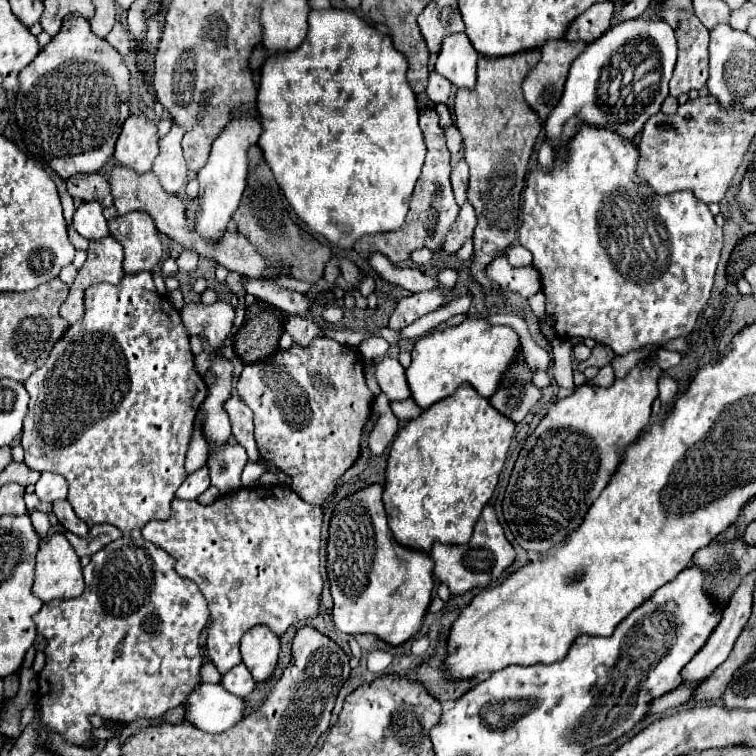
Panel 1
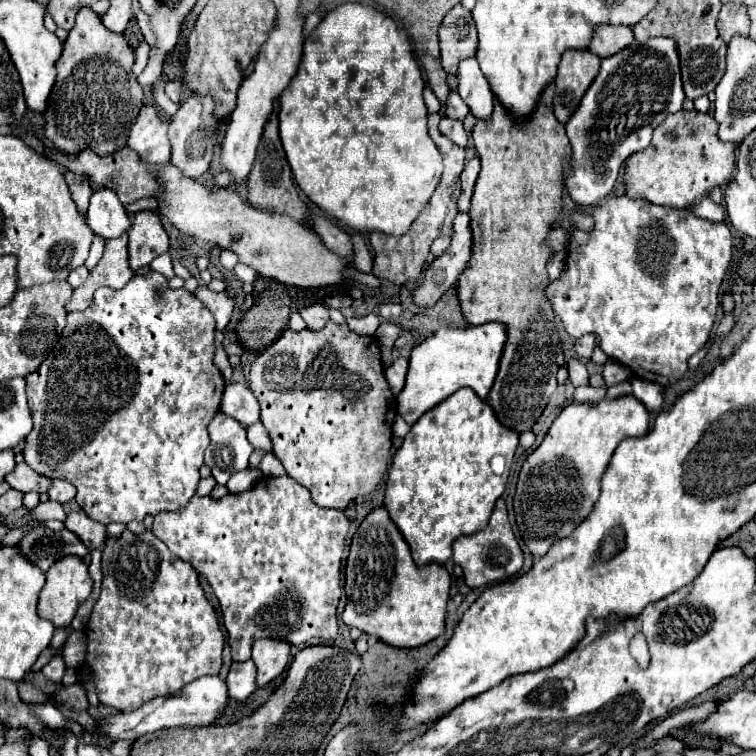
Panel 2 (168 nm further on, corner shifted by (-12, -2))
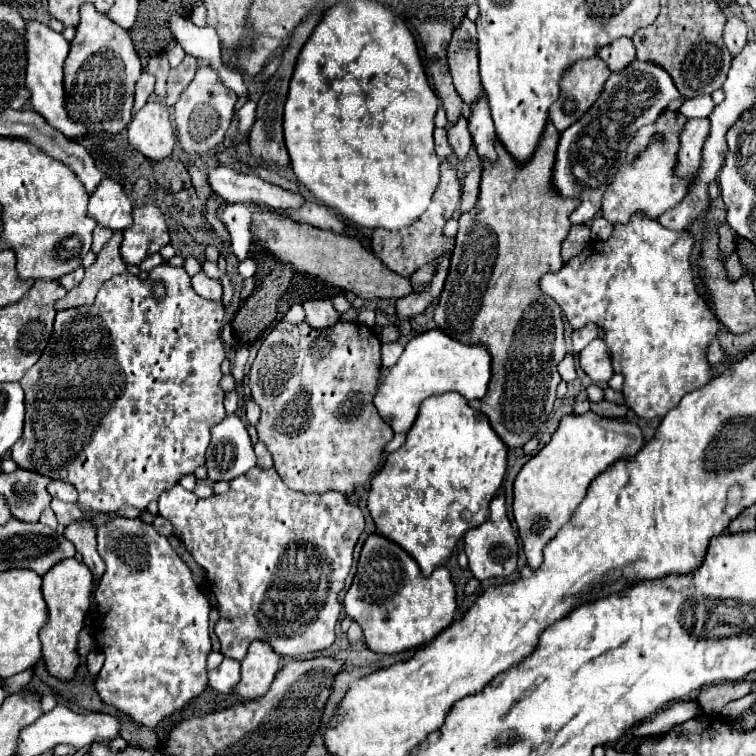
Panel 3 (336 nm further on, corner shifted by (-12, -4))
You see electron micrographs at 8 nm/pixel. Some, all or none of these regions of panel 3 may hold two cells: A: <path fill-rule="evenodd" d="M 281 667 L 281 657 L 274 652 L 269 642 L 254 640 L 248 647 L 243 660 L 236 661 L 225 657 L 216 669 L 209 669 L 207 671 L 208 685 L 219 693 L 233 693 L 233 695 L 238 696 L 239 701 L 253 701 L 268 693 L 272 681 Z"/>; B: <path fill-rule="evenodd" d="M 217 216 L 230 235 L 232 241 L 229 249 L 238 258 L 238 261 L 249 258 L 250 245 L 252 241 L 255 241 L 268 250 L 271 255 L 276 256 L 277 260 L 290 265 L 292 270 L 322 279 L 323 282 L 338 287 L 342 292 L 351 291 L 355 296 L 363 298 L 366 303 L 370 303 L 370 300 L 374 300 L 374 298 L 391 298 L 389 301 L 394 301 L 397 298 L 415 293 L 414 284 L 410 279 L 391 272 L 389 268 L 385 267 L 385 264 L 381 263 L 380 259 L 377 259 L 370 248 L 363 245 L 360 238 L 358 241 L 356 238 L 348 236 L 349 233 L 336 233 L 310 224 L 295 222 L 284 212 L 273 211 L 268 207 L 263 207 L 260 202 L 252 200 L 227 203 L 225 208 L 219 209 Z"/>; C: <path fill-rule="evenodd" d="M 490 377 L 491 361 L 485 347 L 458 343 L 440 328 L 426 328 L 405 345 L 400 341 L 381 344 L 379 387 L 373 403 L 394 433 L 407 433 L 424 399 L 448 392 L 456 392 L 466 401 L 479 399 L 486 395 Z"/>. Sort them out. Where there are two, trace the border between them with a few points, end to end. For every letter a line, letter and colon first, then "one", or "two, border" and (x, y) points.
A: two, border (241, 661), (239, 682), (234, 687), (233, 692)
B: two, border (261, 206), (252, 215), (250, 224), (250, 238), (252, 240)
C: two, border (405, 345), (401, 354), (391, 366), (381, 367)

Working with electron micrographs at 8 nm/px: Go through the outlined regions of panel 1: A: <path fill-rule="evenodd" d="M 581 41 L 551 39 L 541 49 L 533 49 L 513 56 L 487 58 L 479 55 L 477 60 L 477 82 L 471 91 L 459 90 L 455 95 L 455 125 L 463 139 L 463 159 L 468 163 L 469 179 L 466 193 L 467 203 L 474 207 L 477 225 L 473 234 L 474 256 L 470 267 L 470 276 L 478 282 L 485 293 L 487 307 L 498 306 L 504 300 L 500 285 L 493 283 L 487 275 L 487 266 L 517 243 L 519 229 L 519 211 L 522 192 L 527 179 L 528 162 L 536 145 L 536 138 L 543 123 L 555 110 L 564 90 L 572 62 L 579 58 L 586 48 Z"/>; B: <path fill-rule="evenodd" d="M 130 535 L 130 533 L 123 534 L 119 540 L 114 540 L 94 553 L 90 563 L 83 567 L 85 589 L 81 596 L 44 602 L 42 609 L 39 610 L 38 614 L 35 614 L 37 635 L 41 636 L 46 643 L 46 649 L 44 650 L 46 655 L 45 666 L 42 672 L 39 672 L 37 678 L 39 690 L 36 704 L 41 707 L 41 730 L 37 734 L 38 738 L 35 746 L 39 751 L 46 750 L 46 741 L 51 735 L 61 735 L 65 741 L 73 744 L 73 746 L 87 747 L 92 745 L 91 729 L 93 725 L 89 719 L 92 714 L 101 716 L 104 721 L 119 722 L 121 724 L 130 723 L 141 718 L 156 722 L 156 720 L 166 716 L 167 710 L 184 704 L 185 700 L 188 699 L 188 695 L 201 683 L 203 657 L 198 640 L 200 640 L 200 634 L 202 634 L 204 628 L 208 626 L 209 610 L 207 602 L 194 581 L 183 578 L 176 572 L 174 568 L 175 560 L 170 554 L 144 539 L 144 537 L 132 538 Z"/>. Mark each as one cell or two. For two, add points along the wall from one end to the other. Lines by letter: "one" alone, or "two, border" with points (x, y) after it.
A: two, border (541, 49), (538, 63), (522, 82), (522, 95), (531, 109), (544, 121)
B: one

